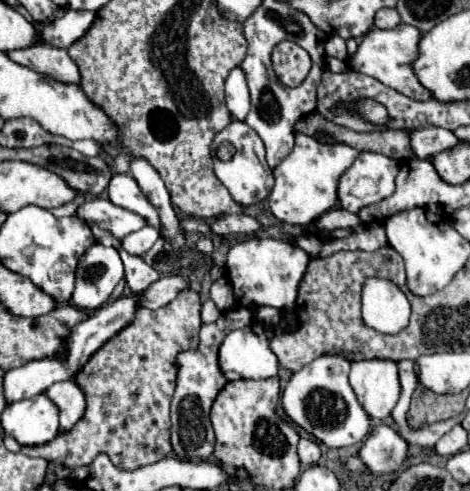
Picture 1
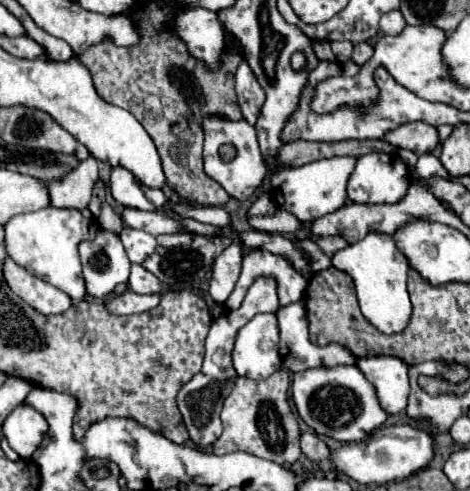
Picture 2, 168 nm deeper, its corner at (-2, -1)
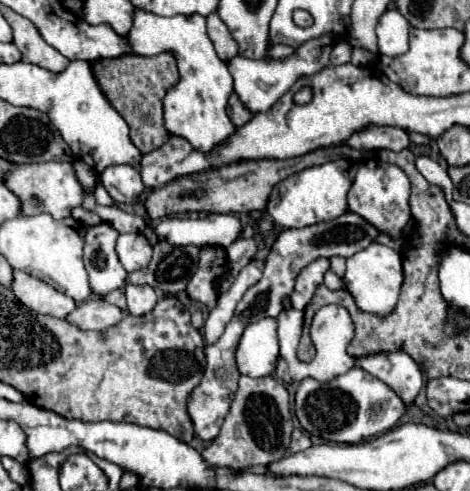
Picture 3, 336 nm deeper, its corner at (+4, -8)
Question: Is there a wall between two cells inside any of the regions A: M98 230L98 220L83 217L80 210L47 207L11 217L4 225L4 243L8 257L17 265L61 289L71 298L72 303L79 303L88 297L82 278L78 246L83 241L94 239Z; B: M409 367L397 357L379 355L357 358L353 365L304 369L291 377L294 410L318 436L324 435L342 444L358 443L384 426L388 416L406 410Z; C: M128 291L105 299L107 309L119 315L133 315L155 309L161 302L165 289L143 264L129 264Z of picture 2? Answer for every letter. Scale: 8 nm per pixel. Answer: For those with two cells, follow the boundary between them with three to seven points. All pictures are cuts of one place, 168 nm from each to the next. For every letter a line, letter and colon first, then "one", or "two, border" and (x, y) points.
A: one
B: two, border (354, 364), (374, 389), (378, 404), (388, 415)
C: two, border (128, 289), (130, 288), (138, 293), (158, 292), (163, 289)

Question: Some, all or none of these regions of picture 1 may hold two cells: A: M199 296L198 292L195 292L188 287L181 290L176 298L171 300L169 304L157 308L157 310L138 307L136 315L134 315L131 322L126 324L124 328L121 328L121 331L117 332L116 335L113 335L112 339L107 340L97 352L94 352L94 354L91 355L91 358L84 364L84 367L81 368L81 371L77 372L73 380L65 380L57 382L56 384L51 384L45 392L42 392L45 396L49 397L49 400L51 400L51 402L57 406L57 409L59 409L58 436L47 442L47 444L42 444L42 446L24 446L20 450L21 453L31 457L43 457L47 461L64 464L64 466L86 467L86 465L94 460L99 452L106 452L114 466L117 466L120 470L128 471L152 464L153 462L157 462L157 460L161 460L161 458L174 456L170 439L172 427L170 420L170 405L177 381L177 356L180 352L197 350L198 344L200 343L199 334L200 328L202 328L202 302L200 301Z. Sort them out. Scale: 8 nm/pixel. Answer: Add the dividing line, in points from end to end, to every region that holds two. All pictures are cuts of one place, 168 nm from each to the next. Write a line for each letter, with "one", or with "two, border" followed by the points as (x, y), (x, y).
A: two, border (73, 380), (84, 395), (83, 412), (65, 433), (58, 435)

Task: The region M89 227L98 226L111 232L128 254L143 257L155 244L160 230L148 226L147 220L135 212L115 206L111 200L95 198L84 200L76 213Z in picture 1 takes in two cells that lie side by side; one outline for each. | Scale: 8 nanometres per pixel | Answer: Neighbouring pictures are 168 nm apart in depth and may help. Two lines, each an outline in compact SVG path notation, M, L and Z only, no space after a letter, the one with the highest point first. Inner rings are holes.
M95 198L84 200L76 213L78 218L85 220L89 227L98 226L111 232L120 242L131 232L148 225L147 220L135 212L115 206L111 200Z
M146 225L135 232L131 232L121 241L121 246L132 256L143 257L151 246L161 237L160 230Z

